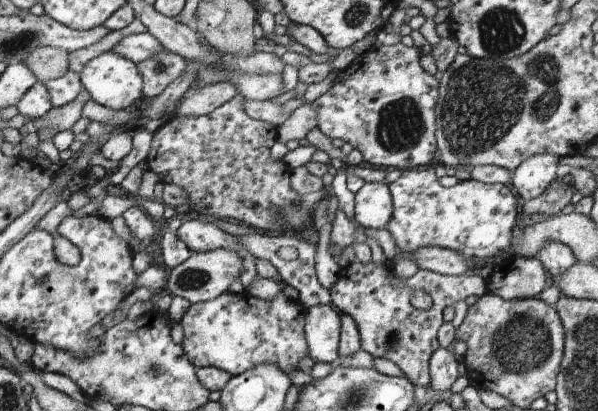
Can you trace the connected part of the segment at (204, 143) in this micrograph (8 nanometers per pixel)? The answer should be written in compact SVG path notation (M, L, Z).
M242 95L203 116L174 115L167 122L153 126L151 147L145 161L160 181L179 185L188 194L186 207L216 218L236 219L260 232L304 234L307 225L314 226L312 211L303 210L291 185L291 172L282 166L281 173L258 173L248 167L250 161L270 157L276 127L270 122L250 119Z

